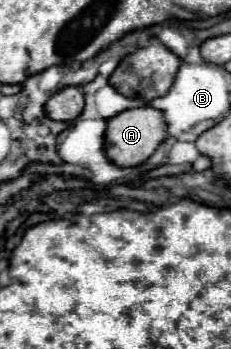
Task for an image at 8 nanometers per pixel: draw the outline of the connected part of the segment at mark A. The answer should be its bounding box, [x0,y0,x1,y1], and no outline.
[105,107,167,167]

